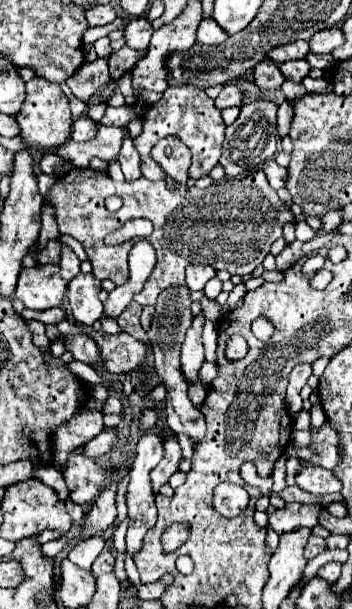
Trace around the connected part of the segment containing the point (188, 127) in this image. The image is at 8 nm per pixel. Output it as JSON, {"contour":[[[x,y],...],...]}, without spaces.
{"contour":[[[182,85],[182,87],[168,87],[162,95],[162,99],[152,105],[144,115],[144,131],[140,137],[134,139],[134,145],[138,149],[138,153],[142,155],[142,175],[150,181],[158,181],[164,179],[164,171],[162,167],[150,157],[150,149],[152,145],[160,139],[160,137],[168,137],[174,135],[178,137],[182,143],[186,143],[186,147],[192,151],[192,165],[190,165],[190,177],[192,179],[200,179],[204,175],[210,173],[210,169],[218,163],[220,159],[220,149],[222,149],[222,141],[224,141],[224,121],[220,117],[220,111],[214,107],[214,99],[210,99],[202,89],[196,89],[192,85]]]}

